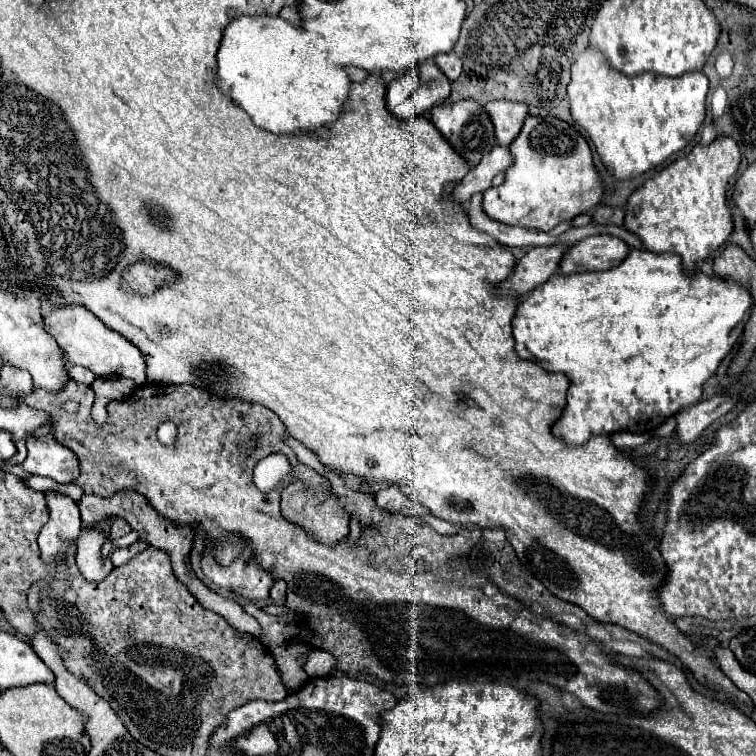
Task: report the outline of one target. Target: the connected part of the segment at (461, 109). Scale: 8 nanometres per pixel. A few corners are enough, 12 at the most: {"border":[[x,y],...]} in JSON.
{"border":[[475,98],[441,104],[431,122],[473,166],[493,148]]}

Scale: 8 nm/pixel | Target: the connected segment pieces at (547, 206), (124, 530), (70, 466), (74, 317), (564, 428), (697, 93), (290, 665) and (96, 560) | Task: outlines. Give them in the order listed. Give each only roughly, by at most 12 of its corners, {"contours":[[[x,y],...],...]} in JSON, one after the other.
{"contours":[[[527,116],[505,182],[503,224],[549,232],[593,210],[603,180],[585,136]],[[122,518],[112,519],[109,539],[129,533],[131,528]],[[25,438],[23,468],[69,484],[79,478],[73,450],[47,438]],[[85,306],[53,308],[45,330],[69,364],[147,382],[143,354]],[[631,250],[553,274],[515,350],[571,380],[565,442],[701,400],[749,290]],[[587,46],[573,120],[619,180],[687,146],[709,82],[617,74]],[[305,644],[269,646],[287,690],[307,682]],[[81,528],[77,566],[87,580],[109,576],[113,564],[101,558],[105,530]]]}

